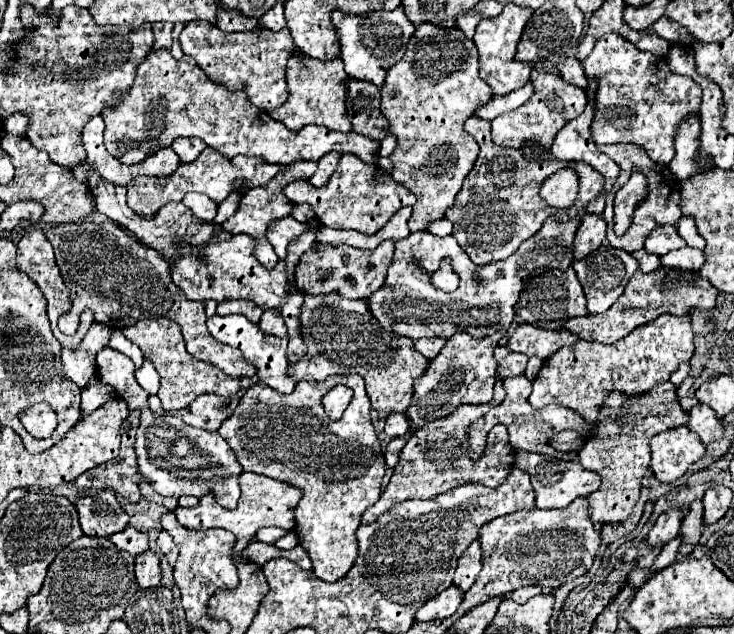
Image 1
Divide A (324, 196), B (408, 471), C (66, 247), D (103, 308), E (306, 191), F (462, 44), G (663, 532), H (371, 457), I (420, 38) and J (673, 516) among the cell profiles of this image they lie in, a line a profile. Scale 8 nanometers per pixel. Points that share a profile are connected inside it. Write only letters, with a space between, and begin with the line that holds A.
A E
B
C D
F I
G J
H

